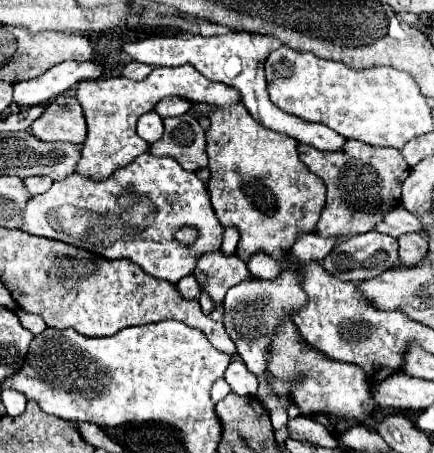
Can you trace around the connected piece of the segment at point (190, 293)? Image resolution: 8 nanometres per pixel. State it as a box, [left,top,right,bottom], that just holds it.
[177,276,199,300]

